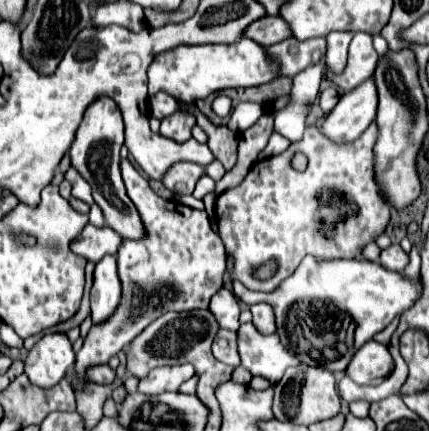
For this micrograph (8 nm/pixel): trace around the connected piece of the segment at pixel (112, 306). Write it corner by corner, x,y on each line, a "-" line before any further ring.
104,256
96,264
90,302
94,324
100,324
100,320
108,320
108,316
112,316
112,312
116,312
116,308
120,306
120,276
116,272
114,256

